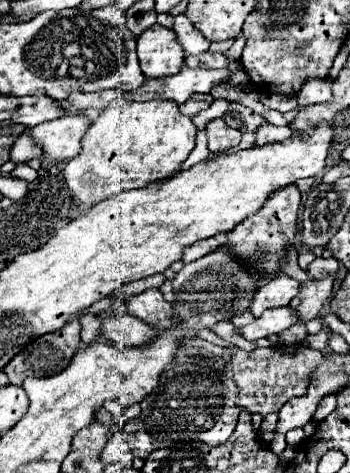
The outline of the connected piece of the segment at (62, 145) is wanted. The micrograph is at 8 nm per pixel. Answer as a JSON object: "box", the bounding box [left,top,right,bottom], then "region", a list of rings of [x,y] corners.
{"box":[28,115,90,159],"region":[[[64,115],[60,119],[30,127],[28,133],[42,147],[48,159],[72,159],[80,151],[80,139],[86,133],[90,119],[84,115]]]}

